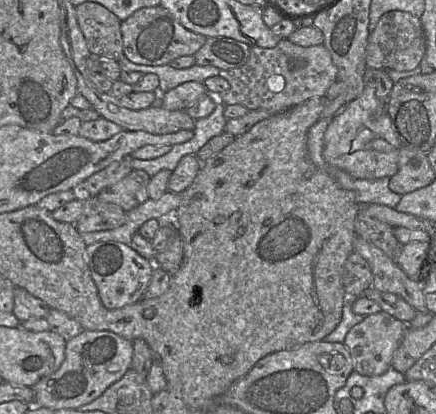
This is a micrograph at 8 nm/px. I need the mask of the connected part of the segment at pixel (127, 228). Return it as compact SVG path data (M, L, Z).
M167 191L157 200L148 199L127 213L125 223L113 230L88 232L81 234L84 243L89 246L102 241L118 241L130 245L132 237L140 227L151 219L171 220L181 203L181 195Z

